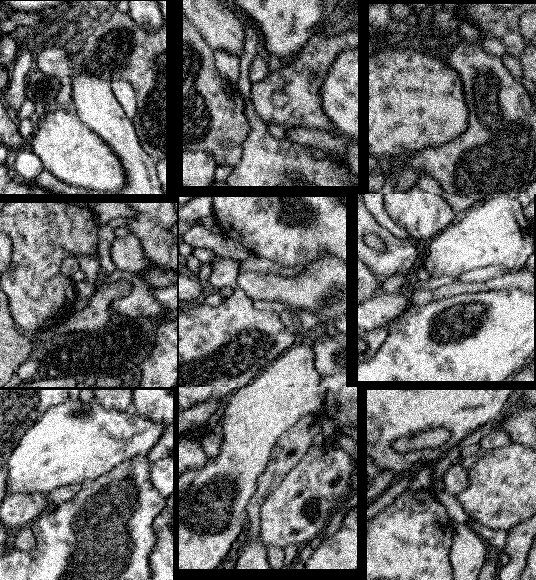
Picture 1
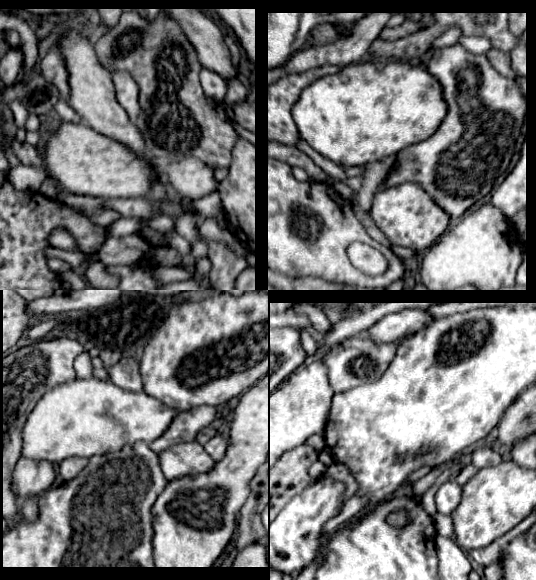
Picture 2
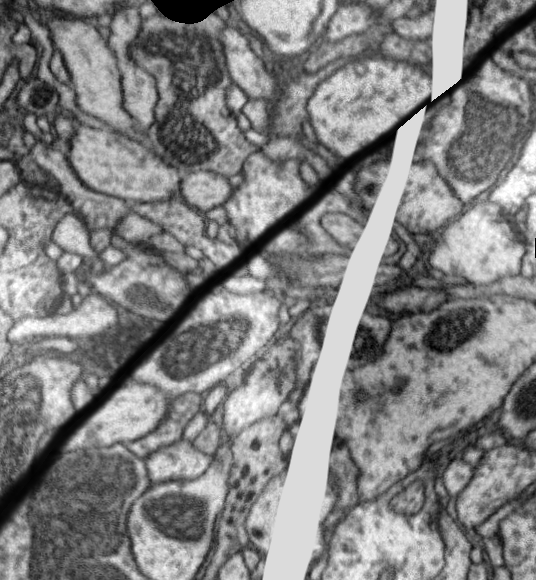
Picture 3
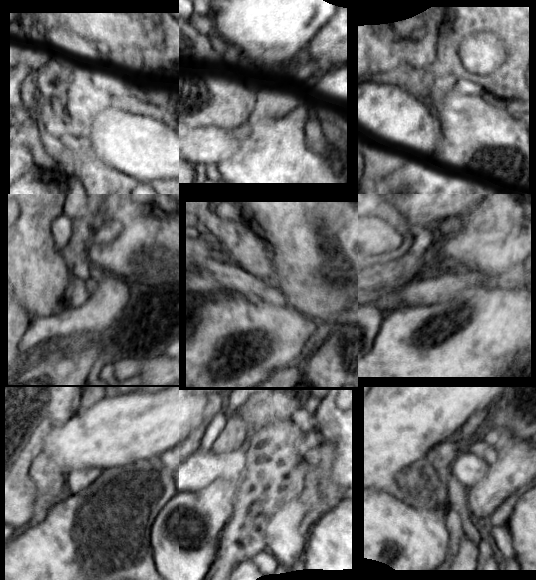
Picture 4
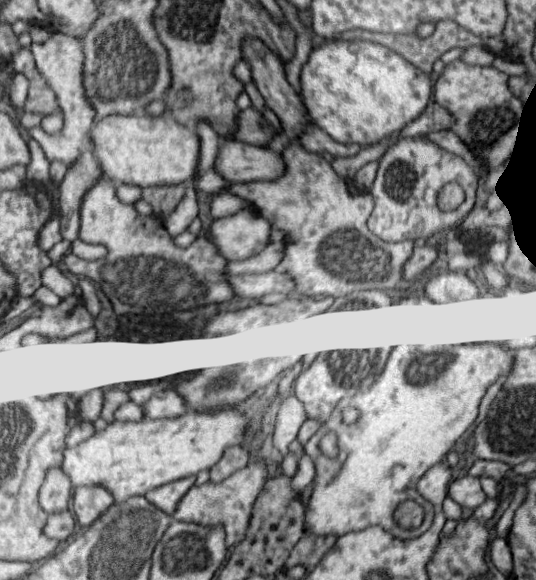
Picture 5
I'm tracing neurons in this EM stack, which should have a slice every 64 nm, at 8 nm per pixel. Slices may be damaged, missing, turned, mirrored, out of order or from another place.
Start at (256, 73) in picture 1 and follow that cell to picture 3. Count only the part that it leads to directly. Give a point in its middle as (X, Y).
(256, 109)

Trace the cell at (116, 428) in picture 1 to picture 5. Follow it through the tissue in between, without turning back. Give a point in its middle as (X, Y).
(128, 460)

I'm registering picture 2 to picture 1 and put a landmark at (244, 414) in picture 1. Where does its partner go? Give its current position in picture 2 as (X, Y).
(243, 421)

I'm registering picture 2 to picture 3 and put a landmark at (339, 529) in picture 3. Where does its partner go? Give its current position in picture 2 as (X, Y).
(323, 543)

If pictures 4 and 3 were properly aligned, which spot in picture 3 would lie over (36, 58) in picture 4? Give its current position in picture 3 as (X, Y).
(19, 77)

